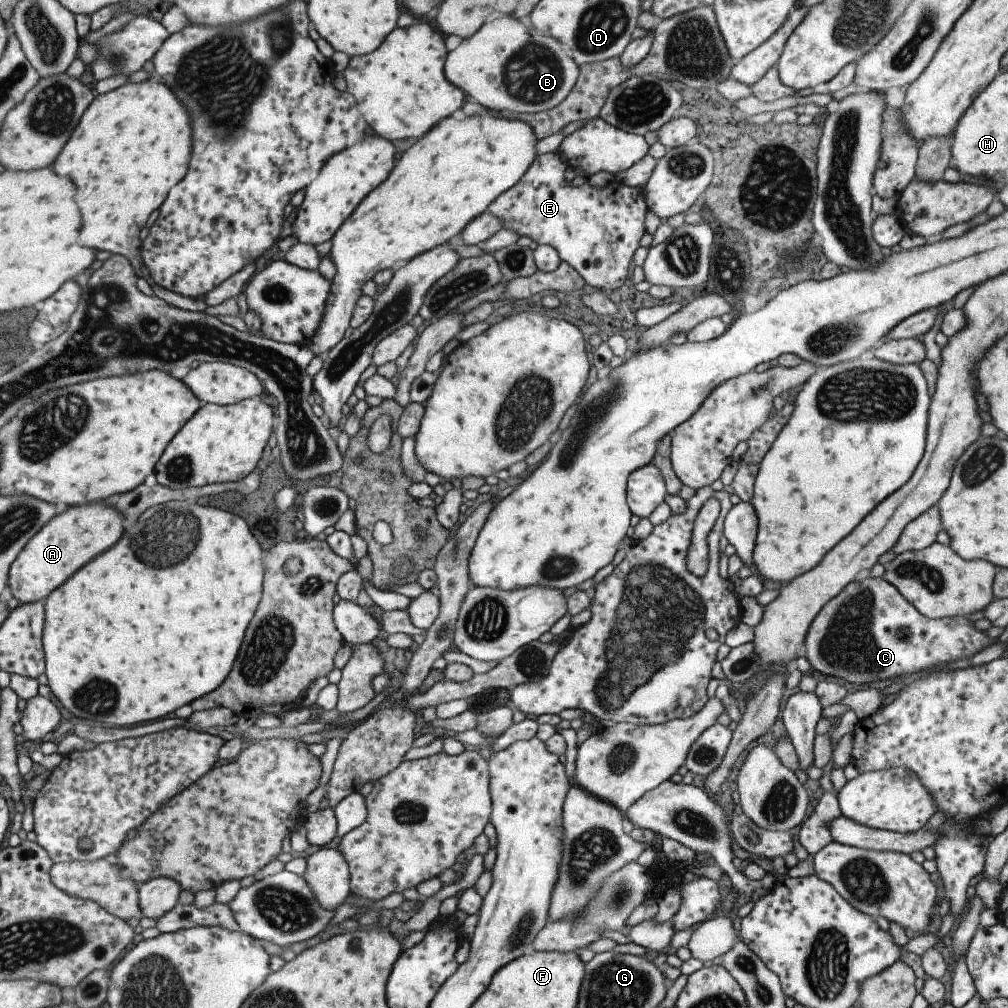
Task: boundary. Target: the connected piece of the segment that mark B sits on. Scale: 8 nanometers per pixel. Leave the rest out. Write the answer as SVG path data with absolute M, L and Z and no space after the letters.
M501 14L490 17L445 57L443 74L468 98L491 111L537 113L557 106L569 94L578 66L562 44L524 20Z

